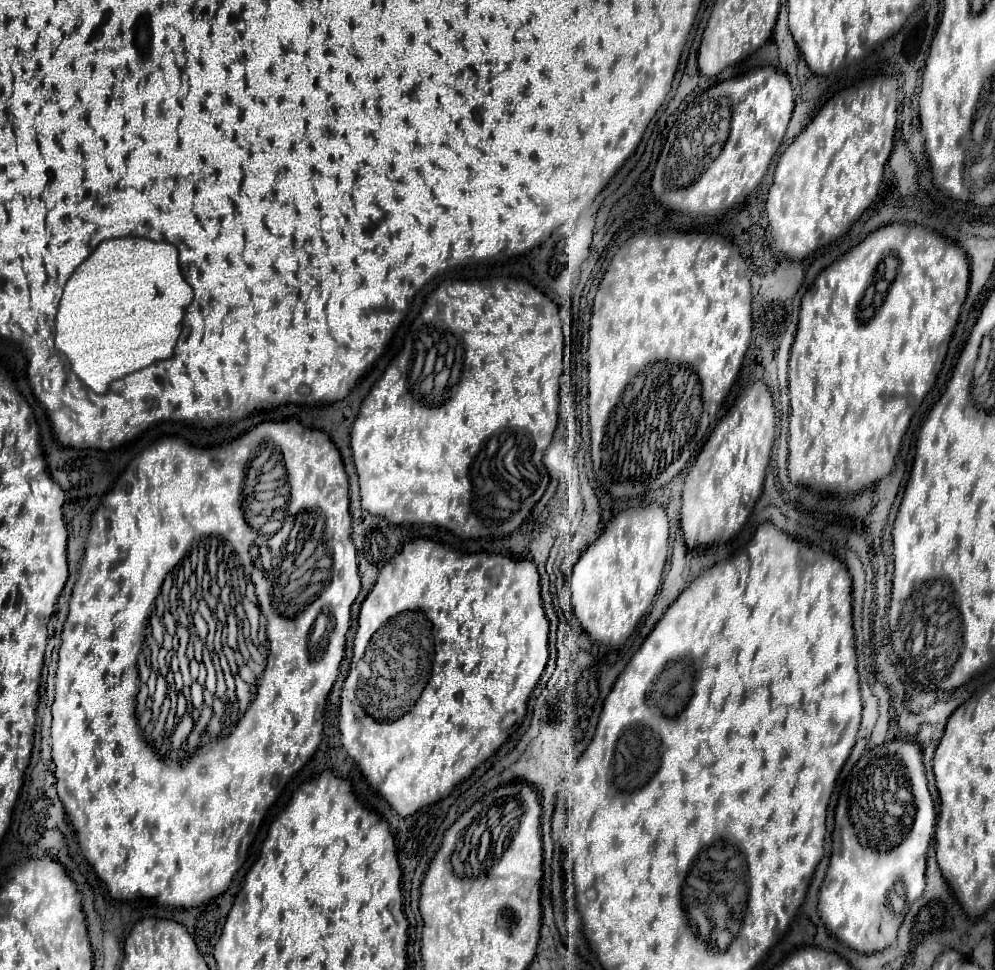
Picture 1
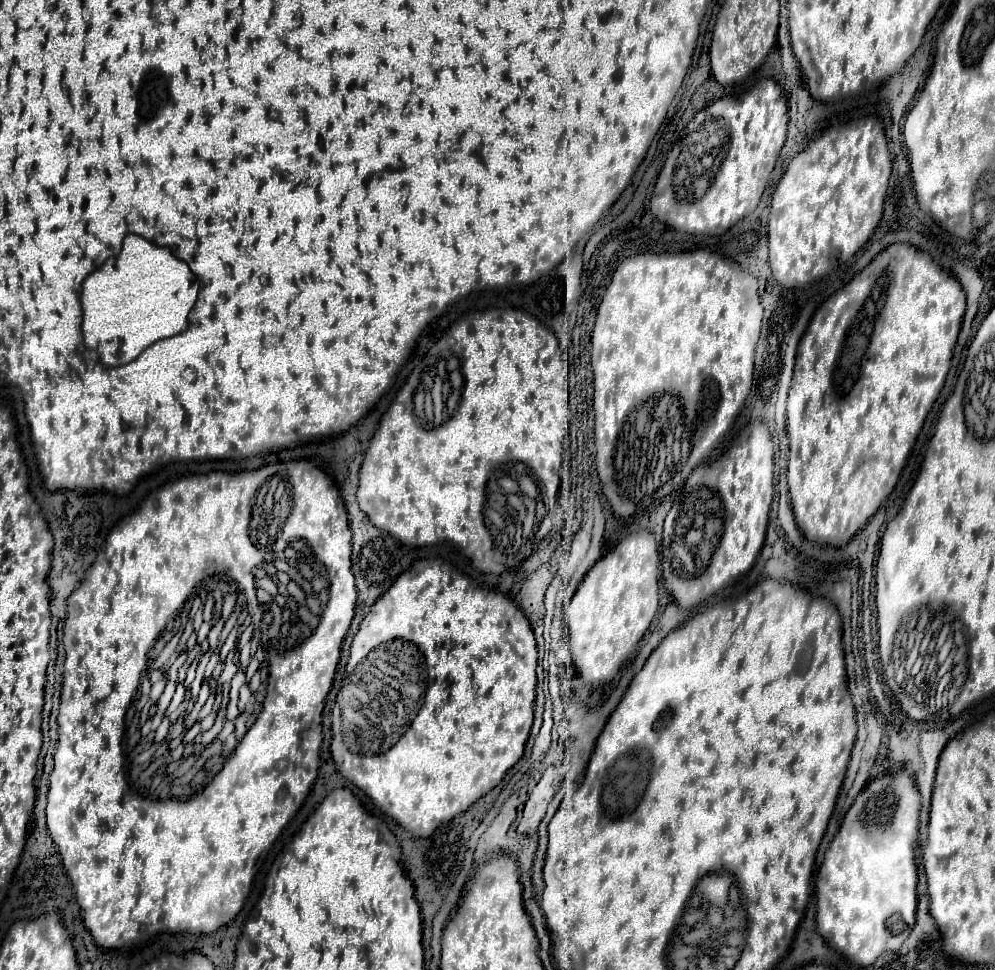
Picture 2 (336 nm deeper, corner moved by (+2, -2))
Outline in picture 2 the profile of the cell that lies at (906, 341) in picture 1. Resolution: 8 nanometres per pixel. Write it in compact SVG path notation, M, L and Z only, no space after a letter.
M890 244L860 274L856 274L850 284L846 284L842 290L838 290L834 296L830 296L816 310L816 314L810 320L808 330L804 332L804 336L800 340L800 346L798 346L792 388L788 394L788 438L790 438L788 490L790 490L790 498L792 498L796 524L808 540L812 540L820 546L844 548L852 540L852 536L866 526L866 522L876 514L880 504L894 490L894 486L900 478L900 472L906 464L906 458L914 446L914 440L918 438L918 434L924 426L924 420L944 386L944 378L950 370L954 344L958 340L964 308L966 308L966 294L964 294L960 282L952 274L942 270L930 258L930 254L916 250L912 244Z

